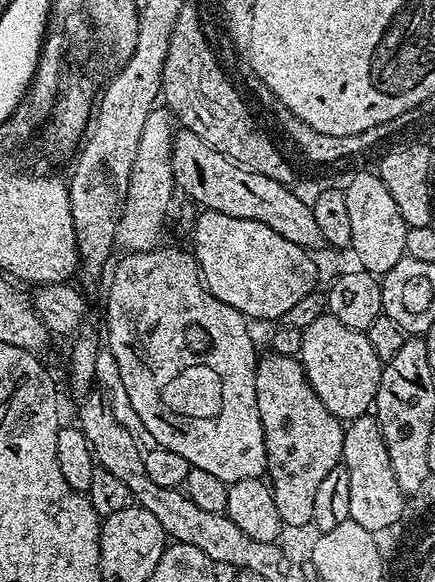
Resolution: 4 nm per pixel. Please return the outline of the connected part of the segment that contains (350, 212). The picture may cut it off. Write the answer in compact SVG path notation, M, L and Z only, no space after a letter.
M373 171L358 172L350 179L349 185L344 186L347 215L351 219L350 248L360 268L381 277L406 254L409 226L403 215L399 215L399 207L395 207L395 199L391 199L391 191L387 191L380 175Z

